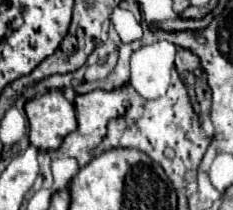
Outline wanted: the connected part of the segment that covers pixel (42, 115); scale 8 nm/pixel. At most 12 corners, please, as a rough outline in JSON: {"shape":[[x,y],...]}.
{"shape":[[61,90],[25,104],[29,140],[57,150],[77,128]]}

